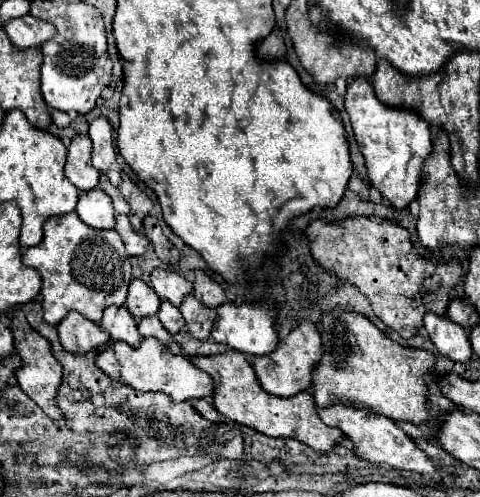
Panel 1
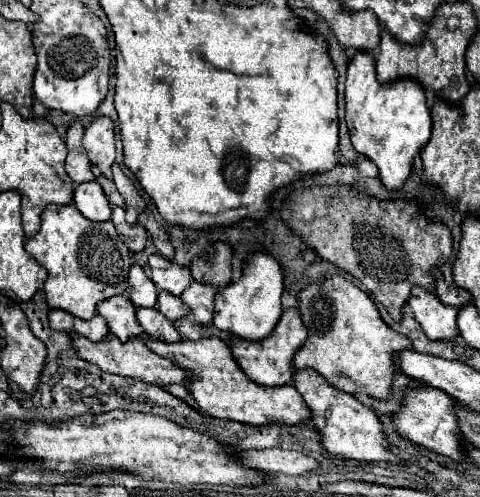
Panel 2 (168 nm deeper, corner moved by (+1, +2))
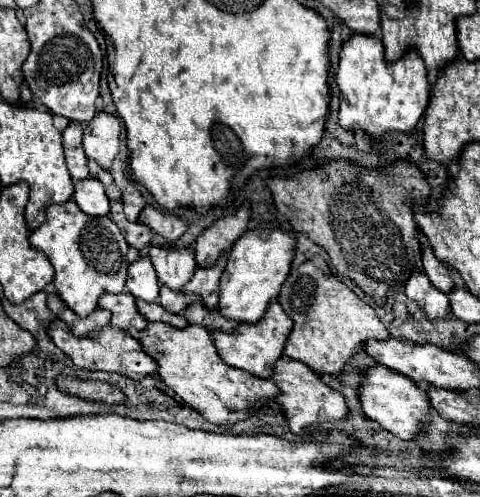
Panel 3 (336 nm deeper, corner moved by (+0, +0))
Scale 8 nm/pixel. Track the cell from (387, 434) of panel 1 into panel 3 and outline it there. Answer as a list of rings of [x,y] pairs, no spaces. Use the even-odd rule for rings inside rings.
[[[279,358],[269,380],[273,380],[275,386],[279,388],[279,394],[277,394],[275,402],[279,404],[281,414],[285,414],[291,432],[295,432],[295,434],[301,434],[303,428],[307,428],[311,424],[339,422],[347,414],[345,398],[339,392],[335,392],[329,386],[325,386],[321,382],[321,378],[313,370],[309,370],[309,366],[305,366],[305,364],[297,362],[297,360]]]

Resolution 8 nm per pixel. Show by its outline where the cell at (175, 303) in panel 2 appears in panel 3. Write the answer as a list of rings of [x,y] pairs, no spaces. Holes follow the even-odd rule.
[[[161,286],[161,292],[159,292],[159,304],[165,306],[173,314],[181,314],[185,310],[185,306],[189,306],[195,298],[197,298],[195,294],[177,292],[177,290],[171,290],[167,286]]]

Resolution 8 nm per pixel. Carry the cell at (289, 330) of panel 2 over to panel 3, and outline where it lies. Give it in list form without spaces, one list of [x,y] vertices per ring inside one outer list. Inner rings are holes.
[[[273,302],[267,306],[267,312],[261,318],[261,322],[253,322],[253,324],[241,322],[231,334],[217,330],[217,332],[211,332],[211,338],[225,364],[229,364],[233,368],[243,368],[259,378],[269,378],[273,374],[273,366],[275,366],[277,358],[283,352],[283,346],[287,342],[291,328],[293,328],[293,320],[283,312],[279,302]]]

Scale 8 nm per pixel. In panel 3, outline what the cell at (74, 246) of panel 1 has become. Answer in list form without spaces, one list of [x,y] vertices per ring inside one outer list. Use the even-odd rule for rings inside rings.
[[[75,200],[51,204],[47,208],[47,220],[31,232],[29,242],[51,260],[55,268],[55,290],[75,314],[89,316],[103,292],[123,292],[129,246],[109,216],[89,216],[81,212]]]

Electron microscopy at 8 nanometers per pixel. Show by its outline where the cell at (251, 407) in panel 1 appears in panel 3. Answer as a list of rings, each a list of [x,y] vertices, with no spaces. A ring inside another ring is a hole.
[[[155,322],[155,324],[147,324],[145,330],[137,332],[133,328],[127,330],[133,338],[137,338],[137,342],[143,346],[143,350],[157,362],[157,372],[163,380],[163,384],[167,388],[171,388],[183,402],[187,402],[191,408],[195,408],[197,412],[201,412],[209,422],[221,424],[221,422],[239,422],[245,420],[253,414],[253,408],[257,404],[261,404],[263,400],[273,400],[277,394],[277,386],[273,386],[271,380],[267,378],[253,378],[253,374],[239,370],[239,368],[231,368],[229,364],[225,364],[217,350],[215,344],[211,340],[211,334],[203,328],[203,326],[187,326],[187,328],[173,328],[169,324],[163,322]]]

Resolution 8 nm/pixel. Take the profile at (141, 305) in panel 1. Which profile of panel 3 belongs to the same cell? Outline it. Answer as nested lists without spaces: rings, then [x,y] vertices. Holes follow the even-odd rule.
[[[141,256],[139,260],[135,260],[129,266],[127,288],[135,298],[143,298],[147,302],[157,300],[159,282],[157,282],[157,274],[153,270],[153,264],[149,262],[147,256]]]

